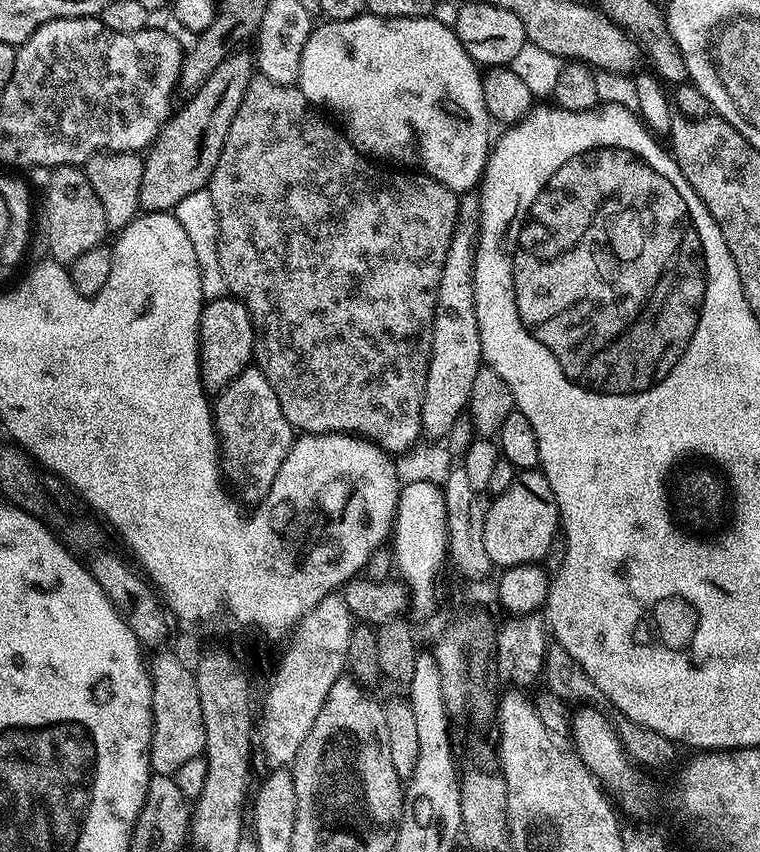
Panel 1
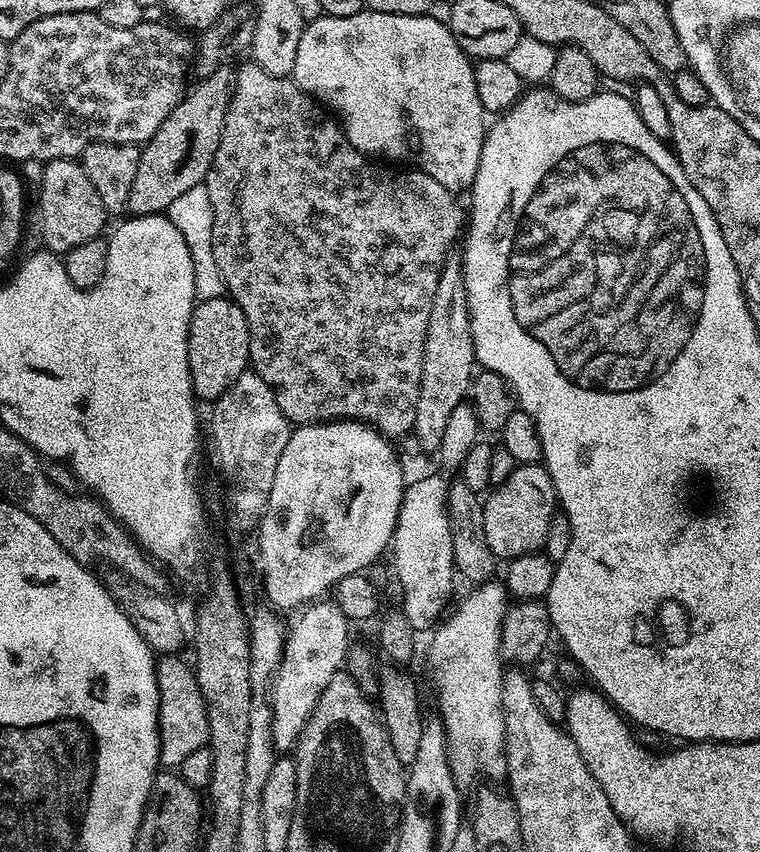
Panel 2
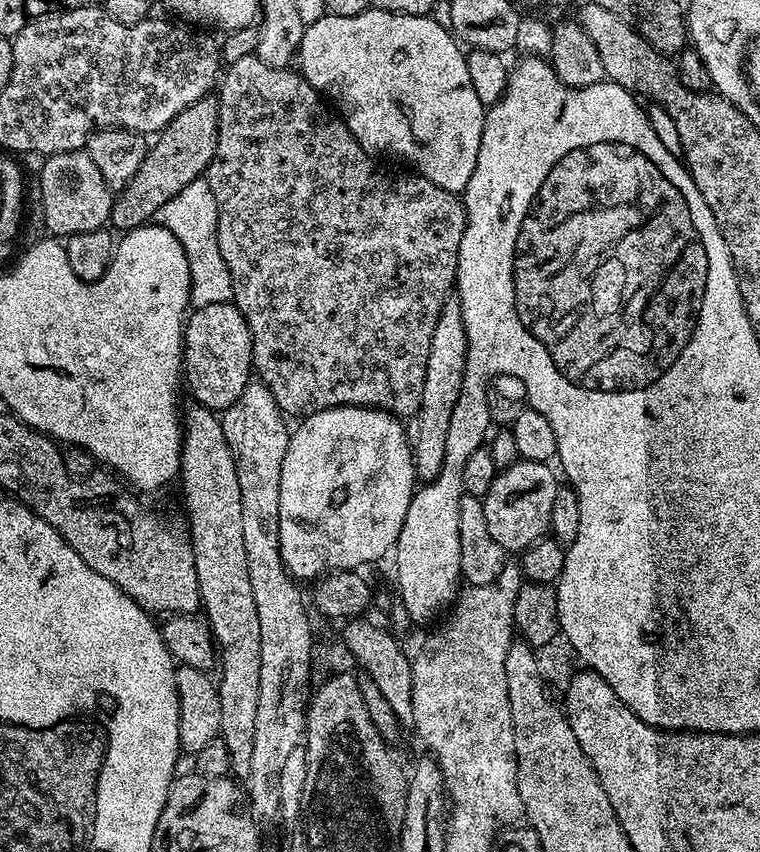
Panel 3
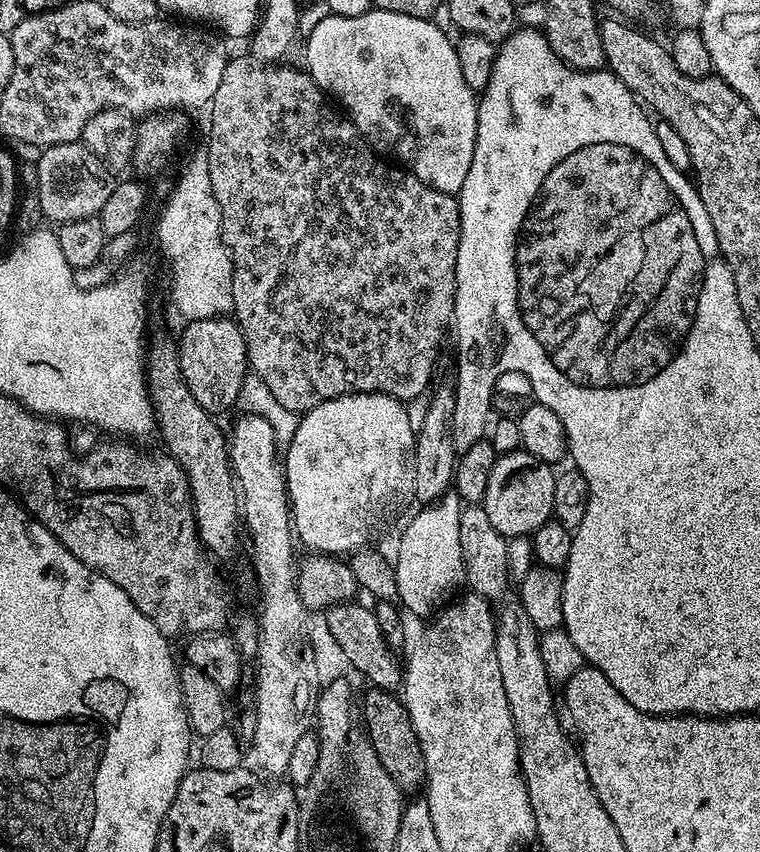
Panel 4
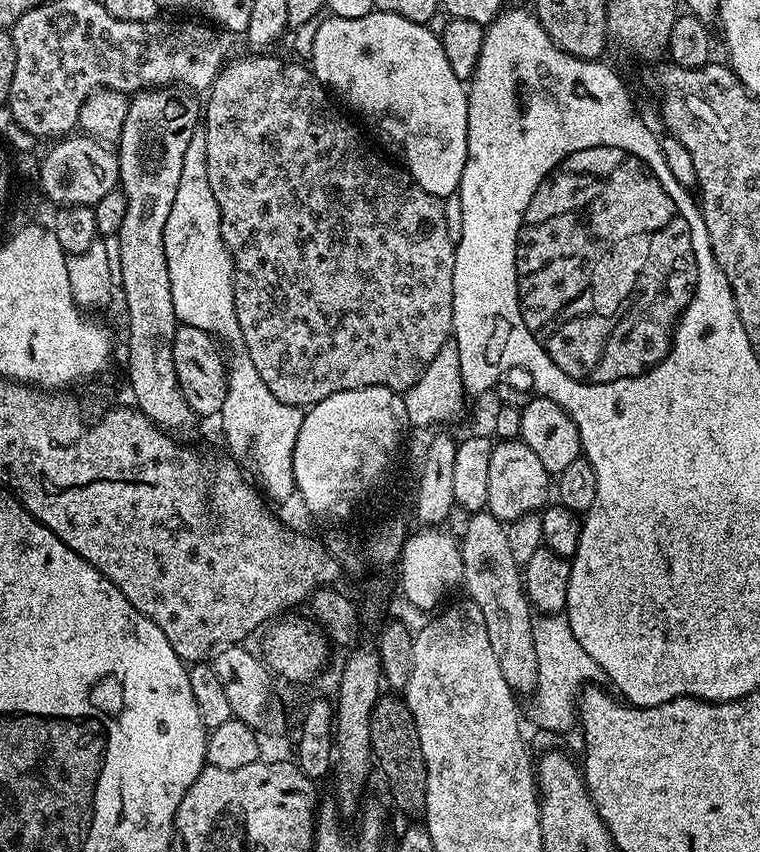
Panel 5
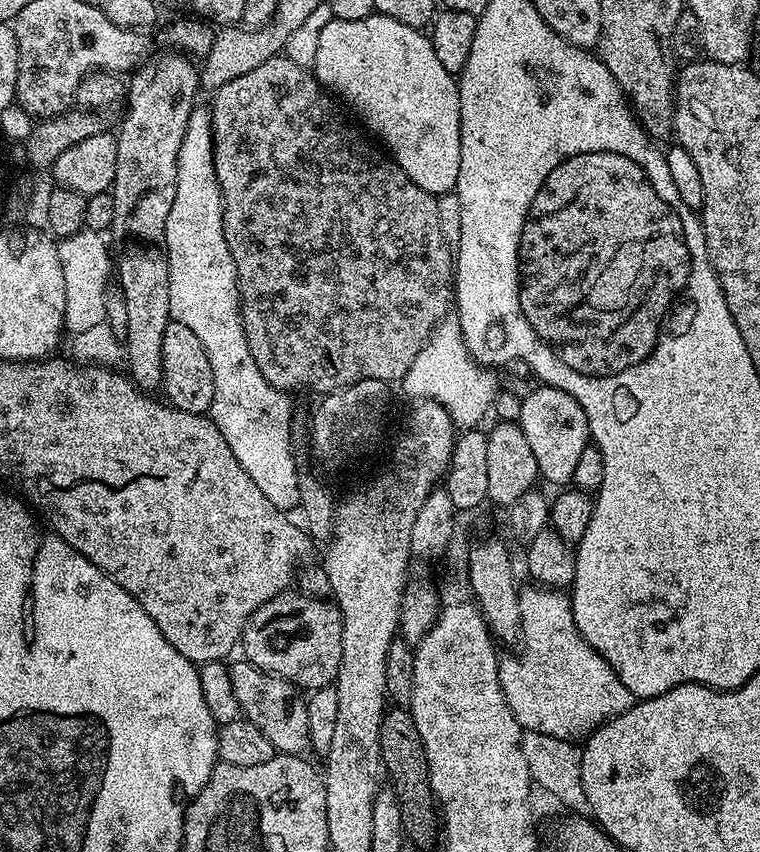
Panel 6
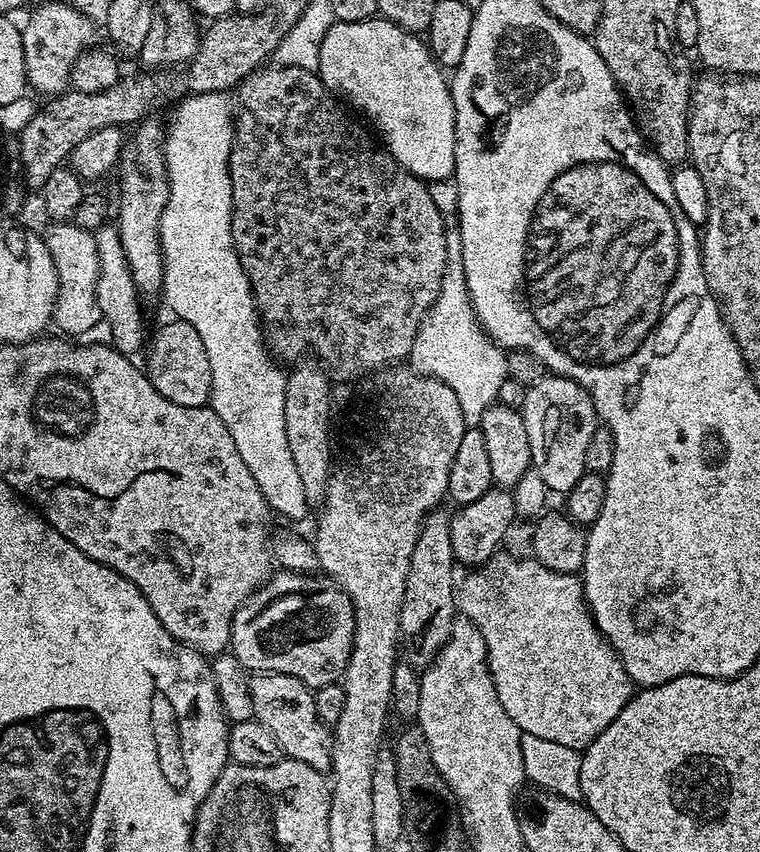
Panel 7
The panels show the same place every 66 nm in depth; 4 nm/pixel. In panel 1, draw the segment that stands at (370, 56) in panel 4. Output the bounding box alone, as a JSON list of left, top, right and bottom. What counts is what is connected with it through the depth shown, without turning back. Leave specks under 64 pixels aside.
[298,14,490,194]

